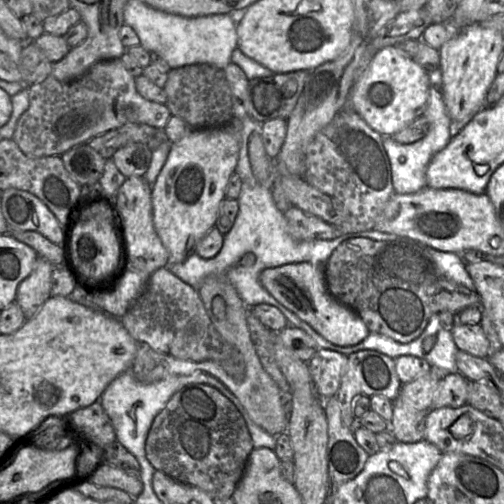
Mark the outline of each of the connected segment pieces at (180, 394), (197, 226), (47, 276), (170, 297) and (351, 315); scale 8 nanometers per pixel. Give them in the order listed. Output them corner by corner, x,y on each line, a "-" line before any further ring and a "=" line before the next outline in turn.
190,384
176,392
154,418
145,452
151,465
173,479
198,487
212,499
231,498
254,449
246,421
217,388
=
240,120
209,129
192,129
178,142
172,143
167,160
151,186
153,224
168,252
168,263
183,262
194,253
197,243
215,226
220,205
231,174
235,171
240,150
=
39,257
32,272
19,284
15,302
21,308
26,320
31,319
51,297
51,274
54,267
=
166,267
150,276
142,293
120,320
137,343
147,343
160,353
189,361
215,360
233,376
242,378
245,374
242,357
215,329
198,291
=
309,262
286,264
263,270
259,279
262,286
278,302
294,312
329,342
338,346
358,344
370,331
356,312
330,294
325,281
324,267
325,264

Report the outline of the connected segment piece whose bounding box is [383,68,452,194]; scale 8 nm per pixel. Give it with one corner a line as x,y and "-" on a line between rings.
441,68
428,73
430,79
429,99
427,108
423,114
429,121
428,134
424,138
410,144
399,143
392,136
383,136
383,145
391,166
393,188
395,193
398,194
416,193
420,189
427,187
426,170
431,159
437,152
444,149
452,138
450,133
450,118
442,91
443,76

